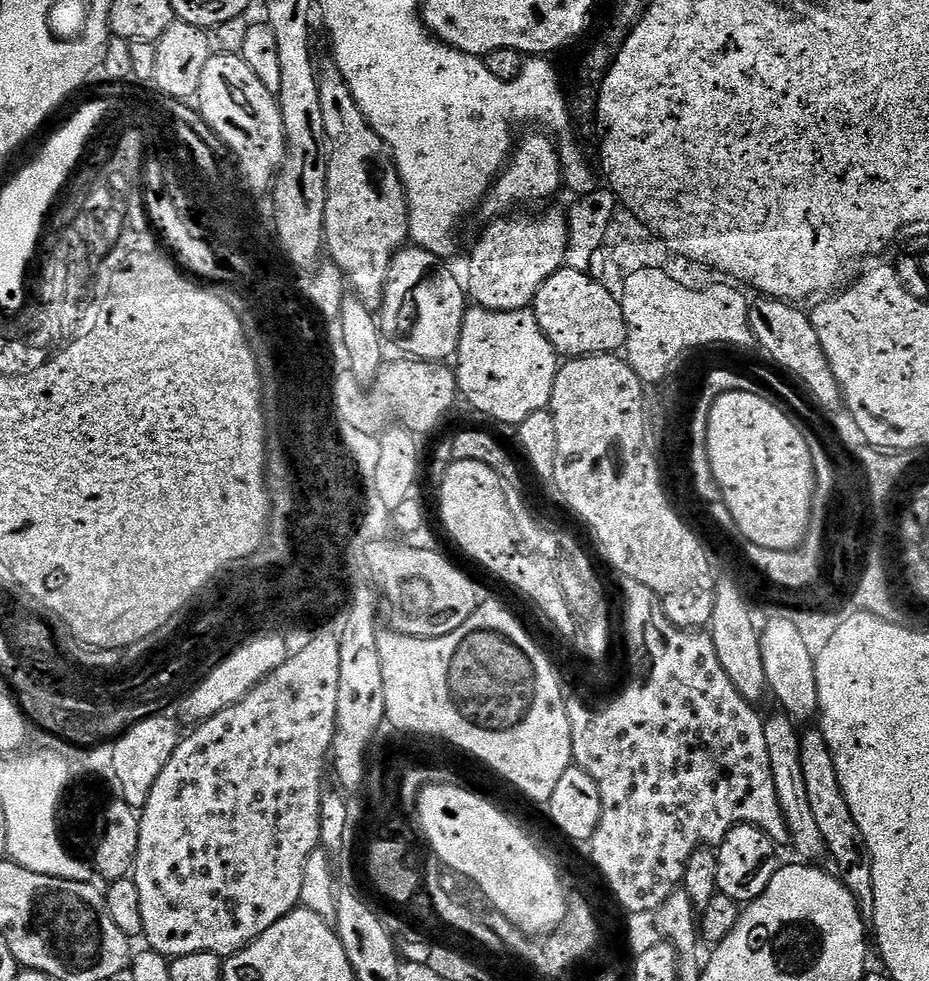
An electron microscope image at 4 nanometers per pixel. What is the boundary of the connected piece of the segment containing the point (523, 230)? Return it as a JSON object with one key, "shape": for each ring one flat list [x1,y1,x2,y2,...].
{"shape":[[563,211,560,212,544,212,541,216,516,216,520,214,508,214,503,218,496,218,491,221,492,224,480,236,480,241,472,248,472,273,469,274,468,280,466,276,466,288,470,293,471,299,475,301,479,307,498,310,499,312,513,312,514,310,522,310,528,308,533,303,538,294,538,290,542,286,542,282,546,282,546,278,550,278,559,268,565,267,567,258,568,244,568,218]]}

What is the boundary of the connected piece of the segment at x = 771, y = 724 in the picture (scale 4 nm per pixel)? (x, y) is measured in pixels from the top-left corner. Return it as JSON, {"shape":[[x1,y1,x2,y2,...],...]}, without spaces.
{"shape":[[773,711,772,717,764,720,766,734,766,754,770,774,774,778,774,790,778,794,778,806,784,815,784,824,788,828,787,839,792,840,792,848,799,859,804,862,816,862,819,856,825,855,822,834,818,834,818,826,814,826,814,818,810,814,810,806,806,802,806,786,802,782,802,766,800,765,800,737,796,732,797,725,792,717,783,712]]}

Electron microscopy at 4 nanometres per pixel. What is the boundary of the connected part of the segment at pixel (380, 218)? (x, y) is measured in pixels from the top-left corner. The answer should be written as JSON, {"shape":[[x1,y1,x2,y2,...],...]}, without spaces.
{"shape":[[339,68,323,69,319,78,322,114,330,141,324,243,330,260,356,286,359,299,376,310,384,302,392,260,410,240,408,195,391,148,365,118]]}

